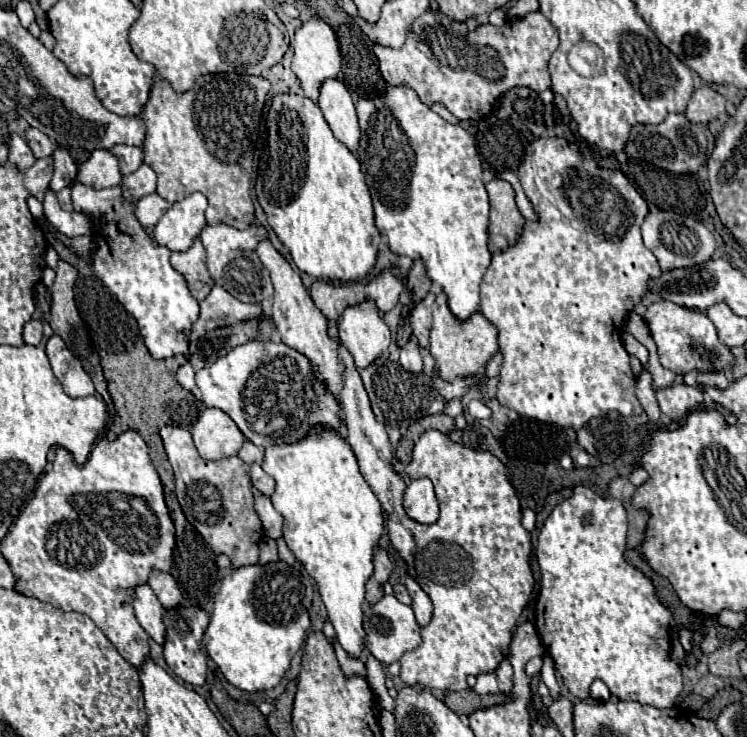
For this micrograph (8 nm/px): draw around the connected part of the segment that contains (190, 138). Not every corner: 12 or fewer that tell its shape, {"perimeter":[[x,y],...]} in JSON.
{"perimeter":[[154,79],[142,111],[156,193],[208,197],[246,229],[270,81]]}

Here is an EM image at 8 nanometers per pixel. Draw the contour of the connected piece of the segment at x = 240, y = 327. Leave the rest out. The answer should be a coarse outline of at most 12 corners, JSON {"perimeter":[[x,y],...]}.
{"perimeter":[[264,315],[206,333],[176,373],[196,393],[194,373],[256,339]]}

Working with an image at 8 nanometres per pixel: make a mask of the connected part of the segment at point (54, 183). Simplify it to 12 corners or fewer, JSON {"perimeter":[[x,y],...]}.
{"perimeter":[[64,147],[54,149],[52,191],[76,181],[76,163]]}

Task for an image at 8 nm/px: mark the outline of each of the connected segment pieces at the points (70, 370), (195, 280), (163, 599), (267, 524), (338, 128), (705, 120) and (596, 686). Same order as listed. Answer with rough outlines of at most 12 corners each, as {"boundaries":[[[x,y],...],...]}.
{"boundaries":[[[58,335],[46,341],[56,379],[70,397],[96,395],[80,361]],[[196,239],[188,251],[172,253],[172,267],[184,275],[198,301],[214,281],[206,249]],[[152,571],[148,585],[166,609],[182,601],[170,573]],[[264,495],[256,497],[266,535],[282,537],[282,515]],[[342,79],[320,87],[318,105],[334,137],[358,151],[360,127]],[[710,85],[694,91],[686,107],[692,123],[726,115],[726,99]],[[602,681],[590,685],[590,697],[596,701],[608,701],[610,693]]]}

